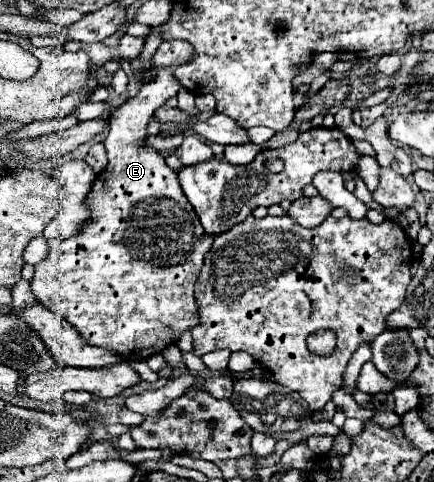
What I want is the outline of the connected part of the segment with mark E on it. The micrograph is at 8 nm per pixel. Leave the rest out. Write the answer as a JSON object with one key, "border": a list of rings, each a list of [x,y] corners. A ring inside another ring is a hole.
{"border":[[[163,41],[153,57],[159,67],[157,77],[151,83],[141,85],[139,93],[123,103],[111,117],[105,149],[109,165],[97,175],[93,191],[89,193],[91,219],[79,231],[79,235],[67,241],[49,241],[49,255],[35,265],[31,279],[33,295],[41,305],[65,317],[83,337],[97,347],[117,351],[129,361],[141,361],[175,343],[185,329],[199,323],[197,301],[193,295],[195,281],[199,277],[205,253],[211,249],[213,237],[205,235],[197,213],[187,201],[177,173],[167,167],[165,157],[147,147],[147,123],[157,107],[167,99],[177,96],[181,84],[173,75],[173,67],[187,63],[191,57],[191,45],[187,41]]]}

